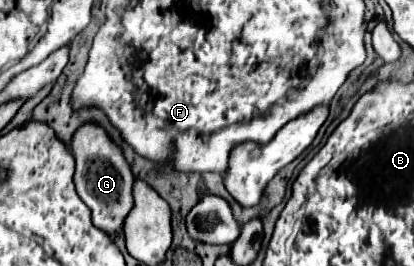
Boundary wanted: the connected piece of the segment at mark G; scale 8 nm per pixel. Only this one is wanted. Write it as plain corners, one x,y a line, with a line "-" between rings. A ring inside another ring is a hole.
83,123
75,133
71,141
71,151
77,161
75,165
75,189
83,203
89,205
93,225
107,231
109,235
121,231
123,219
133,207
133,197
131,197
131,185
135,181
131,167
117,143
111,141
107,131
101,125
95,123

